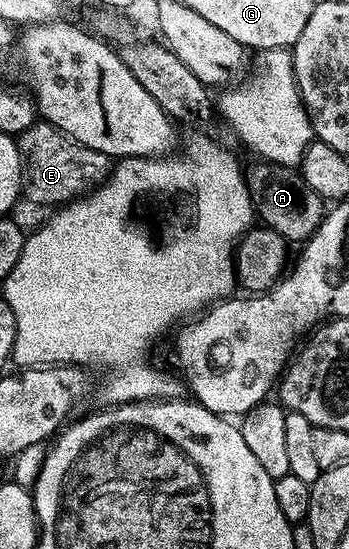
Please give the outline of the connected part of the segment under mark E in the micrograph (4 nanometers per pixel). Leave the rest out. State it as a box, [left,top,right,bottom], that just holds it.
[16,121,111,209]

